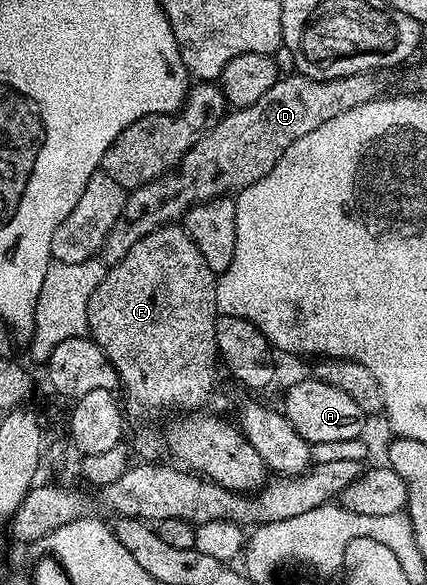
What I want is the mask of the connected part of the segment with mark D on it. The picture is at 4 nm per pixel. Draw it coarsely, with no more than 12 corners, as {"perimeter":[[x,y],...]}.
{"perimeter":[[380,71],[279,78],[126,195],[100,259],[259,182],[291,142],[378,99]]}

